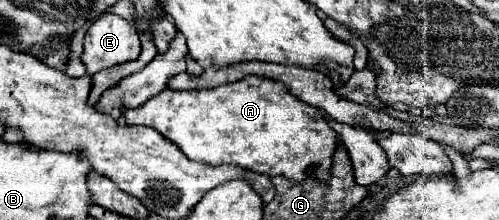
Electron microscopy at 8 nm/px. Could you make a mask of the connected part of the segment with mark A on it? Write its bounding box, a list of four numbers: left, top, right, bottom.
[124,76,336,182]

